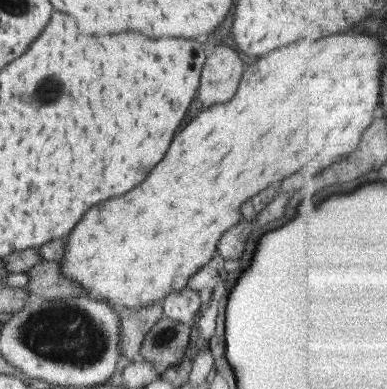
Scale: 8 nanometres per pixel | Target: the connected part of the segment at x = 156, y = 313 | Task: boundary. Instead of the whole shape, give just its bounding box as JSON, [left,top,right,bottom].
[119,302,164,362]

